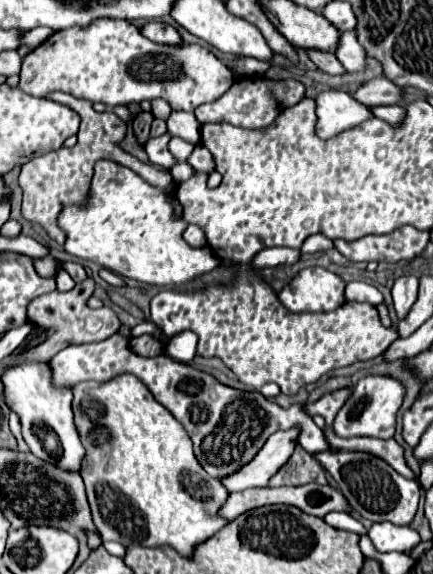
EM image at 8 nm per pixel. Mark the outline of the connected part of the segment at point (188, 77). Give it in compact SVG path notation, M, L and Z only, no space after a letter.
M98 18L90 22L86 28L72 26L60 32L54 32L44 44L34 48L22 62L20 72L20 90L32 96L46 96L48 92L66 92L76 98L86 98L90 102L104 102L108 108L132 102L144 102L154 98L164 98L172 108L192 112L200 104L218 100L230 86L234 84L232 72L226 64L222 64L208 48L198 44L156 44L146 40L140 30L128 20L116 18Z

